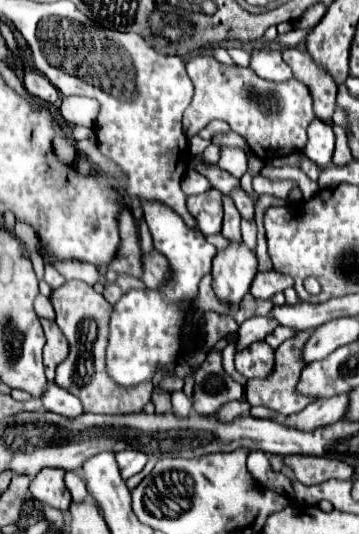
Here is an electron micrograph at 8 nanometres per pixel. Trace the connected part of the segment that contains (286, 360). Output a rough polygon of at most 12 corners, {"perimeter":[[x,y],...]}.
{"perimeter":[[309,332],[275,350],[275,372],[247,380],[245,400],[289,416],[313,402],[295,392]]}

